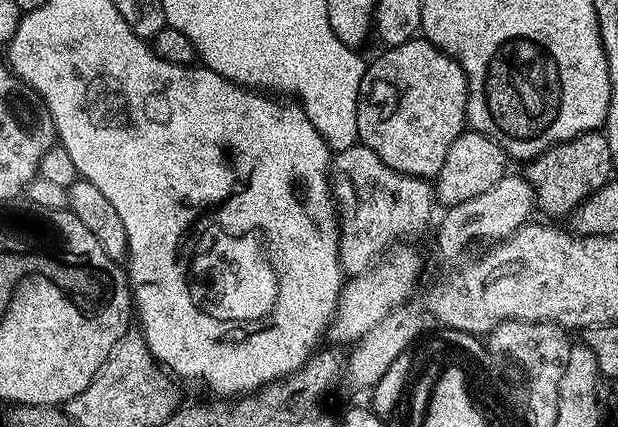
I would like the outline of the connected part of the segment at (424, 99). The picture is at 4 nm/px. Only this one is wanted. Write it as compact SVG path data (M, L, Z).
M424 39L391 45L384 51L386 53L368 62L361 80L357 100L357 140L375 151L375 155L379 155L379 159L383 159L383 163L396 173L408 177L436 178L443 167L443 159L447 159L447 151L451 151L451 143L455 143L459 134L467 129L465 112L469 92L463 67Z

